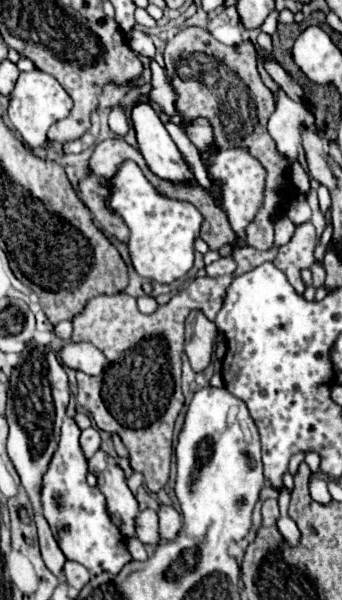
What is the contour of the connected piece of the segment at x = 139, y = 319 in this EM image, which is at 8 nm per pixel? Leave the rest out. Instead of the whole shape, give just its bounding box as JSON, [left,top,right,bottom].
[72,216,294,492]

